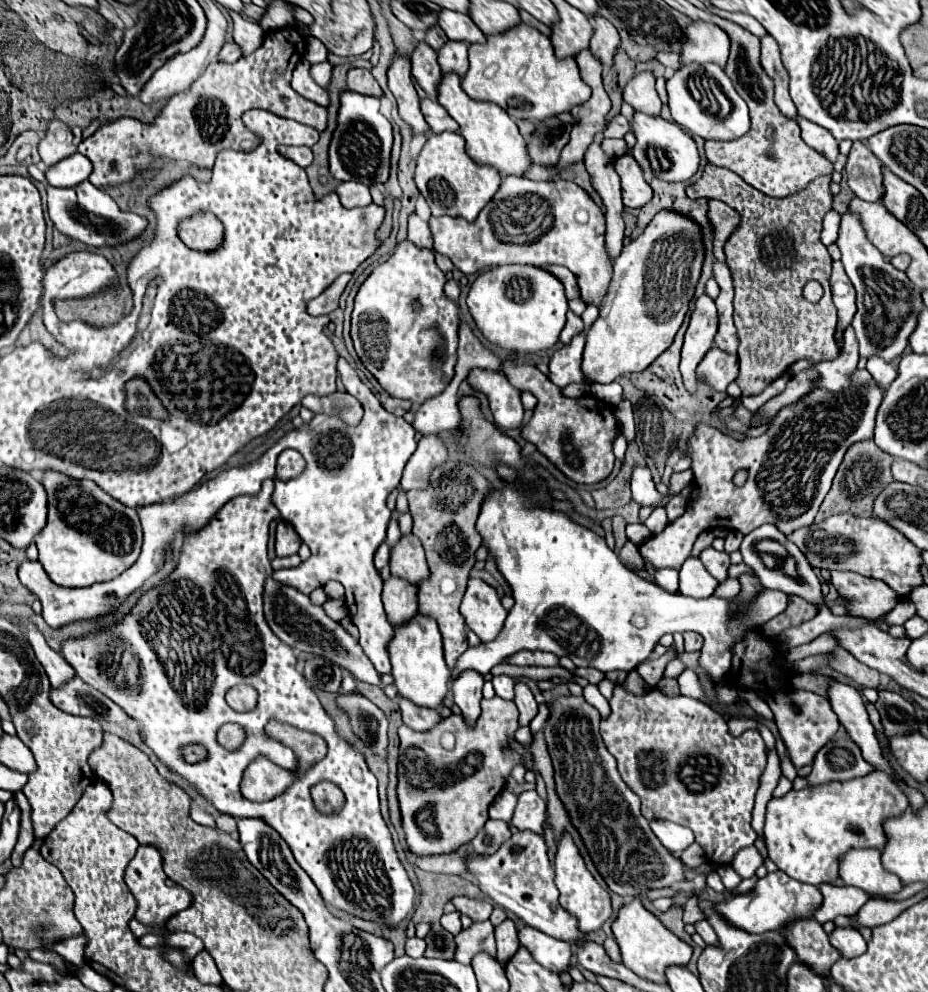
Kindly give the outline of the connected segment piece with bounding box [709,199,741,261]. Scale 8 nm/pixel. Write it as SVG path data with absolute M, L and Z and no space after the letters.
M709 201L709 219L715 227L715 243L713 243L713 251L717 261L725 261L725 253L723 253L723 245L729 239L729 233L733 233L733 229L739 225L737 211L729 209L729 205L725 205L723 201Z

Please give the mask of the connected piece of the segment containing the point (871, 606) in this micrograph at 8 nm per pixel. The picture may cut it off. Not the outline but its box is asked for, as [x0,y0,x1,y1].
[831,571,899,619]

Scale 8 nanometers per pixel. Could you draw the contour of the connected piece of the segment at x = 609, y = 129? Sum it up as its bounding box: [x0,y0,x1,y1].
[603,115,631,137]

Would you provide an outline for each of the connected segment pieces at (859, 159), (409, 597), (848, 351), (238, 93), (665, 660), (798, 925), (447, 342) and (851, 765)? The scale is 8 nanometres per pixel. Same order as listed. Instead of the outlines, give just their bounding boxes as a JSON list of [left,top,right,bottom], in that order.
[[845,141,883,201],[383,577,419,627],[809,327,859,393],[79,13,327,187],[637,647,676,685],[783,919,843,975],[351,239,459,403],[793,741,873,789]]

